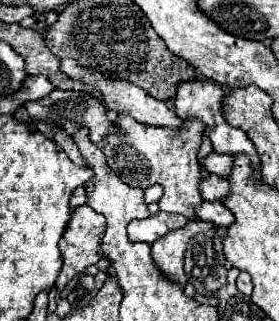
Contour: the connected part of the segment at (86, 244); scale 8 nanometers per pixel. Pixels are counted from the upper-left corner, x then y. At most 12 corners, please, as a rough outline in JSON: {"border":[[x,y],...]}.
{"border":[[89,205],[71,211],[59,241],[59,293],[101,259],[103,215]]}

